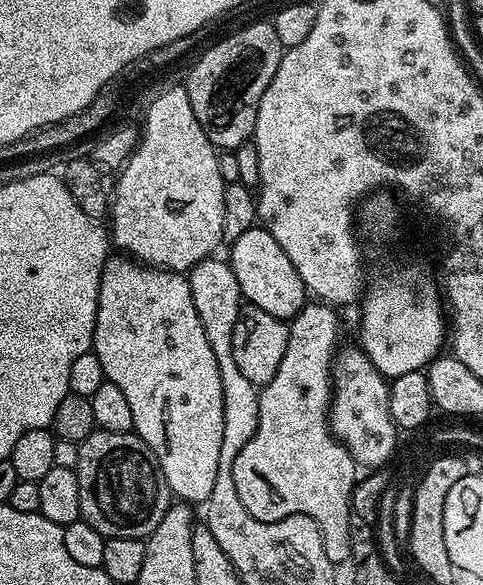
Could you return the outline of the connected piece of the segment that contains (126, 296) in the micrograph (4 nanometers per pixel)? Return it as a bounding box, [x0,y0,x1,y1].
[92,254,224,506]

